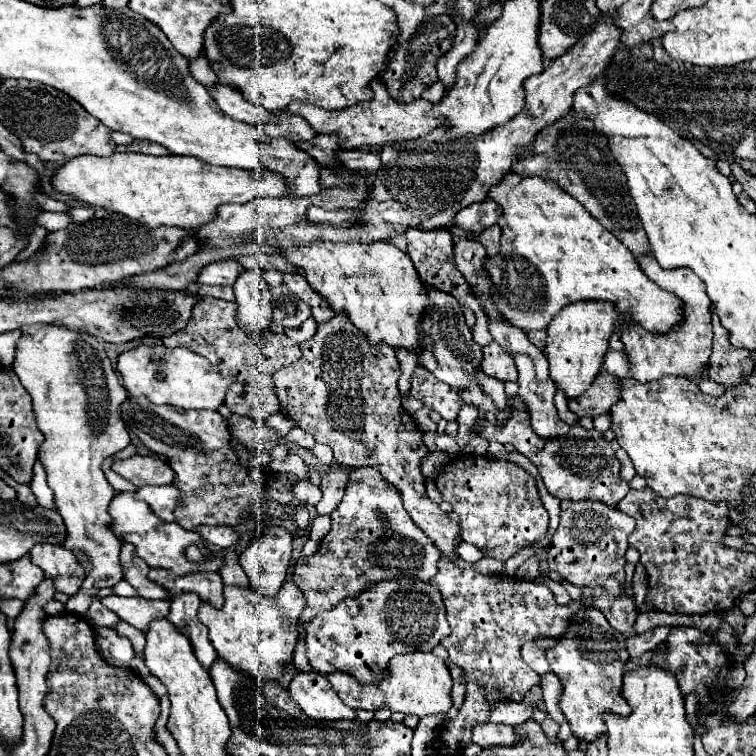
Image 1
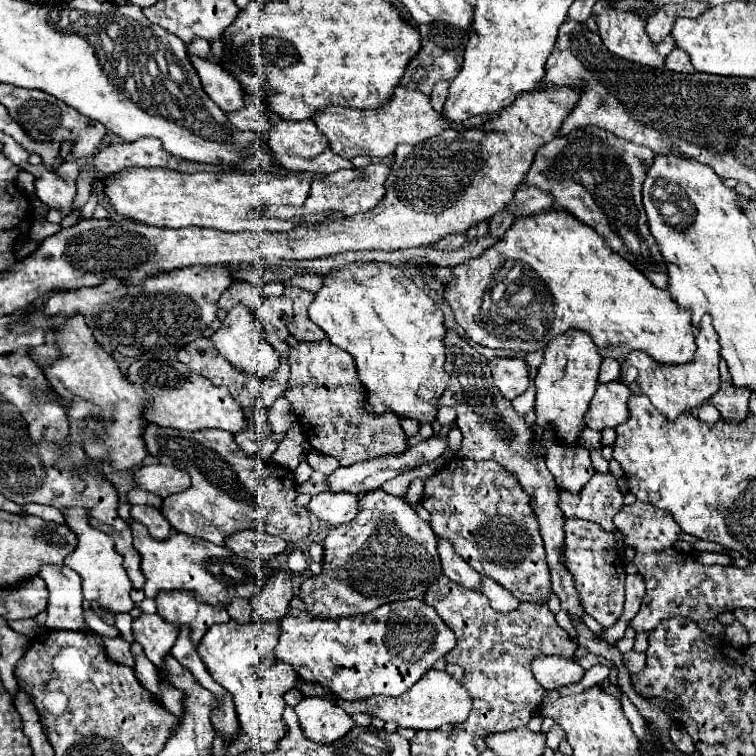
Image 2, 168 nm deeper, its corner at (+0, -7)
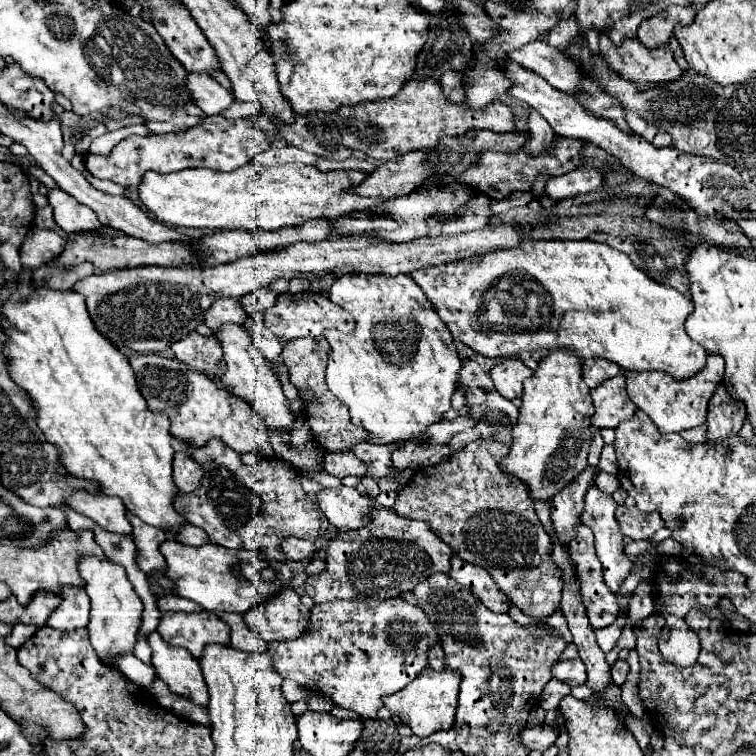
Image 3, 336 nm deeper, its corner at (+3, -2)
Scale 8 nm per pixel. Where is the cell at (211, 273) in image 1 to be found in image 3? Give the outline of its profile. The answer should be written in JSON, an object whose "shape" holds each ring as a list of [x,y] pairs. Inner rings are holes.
{"shape":[[[221,298],[205,312],[205,324],[213,332],[219,332],[223,324],[243,324],[245,320],[245,308],[235,298]]]}

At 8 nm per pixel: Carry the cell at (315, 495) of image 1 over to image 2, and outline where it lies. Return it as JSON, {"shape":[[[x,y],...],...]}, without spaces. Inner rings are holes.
{"shape":[[[318,493],[310,499],[308,511],[330,525],[342,525],[356,517],[358,495],[350,493]]]}

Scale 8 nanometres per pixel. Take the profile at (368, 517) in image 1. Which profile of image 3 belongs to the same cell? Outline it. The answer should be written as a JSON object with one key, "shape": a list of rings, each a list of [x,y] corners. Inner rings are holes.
{"shape":[[[373,506],[373,526],[337,534],[327,548],[325,570],[307,578],[305,592],[315,604],[331,600],[387,600],[403,592],[429,574],[449,572],[453,550],[437,538],[427,522],[397,518],[391,508]]]}

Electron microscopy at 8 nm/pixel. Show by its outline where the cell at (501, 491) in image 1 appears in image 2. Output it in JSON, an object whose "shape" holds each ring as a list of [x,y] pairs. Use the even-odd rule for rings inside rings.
{"shape":[[[454,457],[444,465],[444,469],[440,469],[436,475],[426,479],[422,505],[432,515],[434,533],[454,543],[456,553],[470,567],[474,567],[480,575],[492,577],[496,583],[506,587],[516,599],[524,599],[532,603],[546,603],[546,597],[550,595],[552,587],[548,583],[544,541],[538,527],[540,523],[536,519],[536,513],[530,507],[528,493],[520,487],[520,483],[510,471],[506,471],[496,461],[475,461]]]}

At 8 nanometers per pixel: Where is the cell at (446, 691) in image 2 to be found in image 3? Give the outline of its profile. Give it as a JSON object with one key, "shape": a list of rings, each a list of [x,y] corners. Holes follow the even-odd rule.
{"shape":[[[425,668],[405,690],[385,696],[385,706],[397,714],[407,726],[411,726],[413,734],[419,738],[427,738],[433,732],[449,730],[455,724],[455,710],[457,710],[457,694],[459,694],[461,674],[459,670],[443,670],[435,672]]]}

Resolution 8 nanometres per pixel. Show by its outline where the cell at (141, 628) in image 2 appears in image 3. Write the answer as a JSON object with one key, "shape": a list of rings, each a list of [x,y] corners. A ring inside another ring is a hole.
{"shape":[[[157,632],[149,634],[149,646],[153,650],[153,666],[157,668],[157,676],[167,684],[167,688],[187,698],[189,702],[207,708],[209,694],[201,674],[199,662],[179,646],[169,646]]]}

